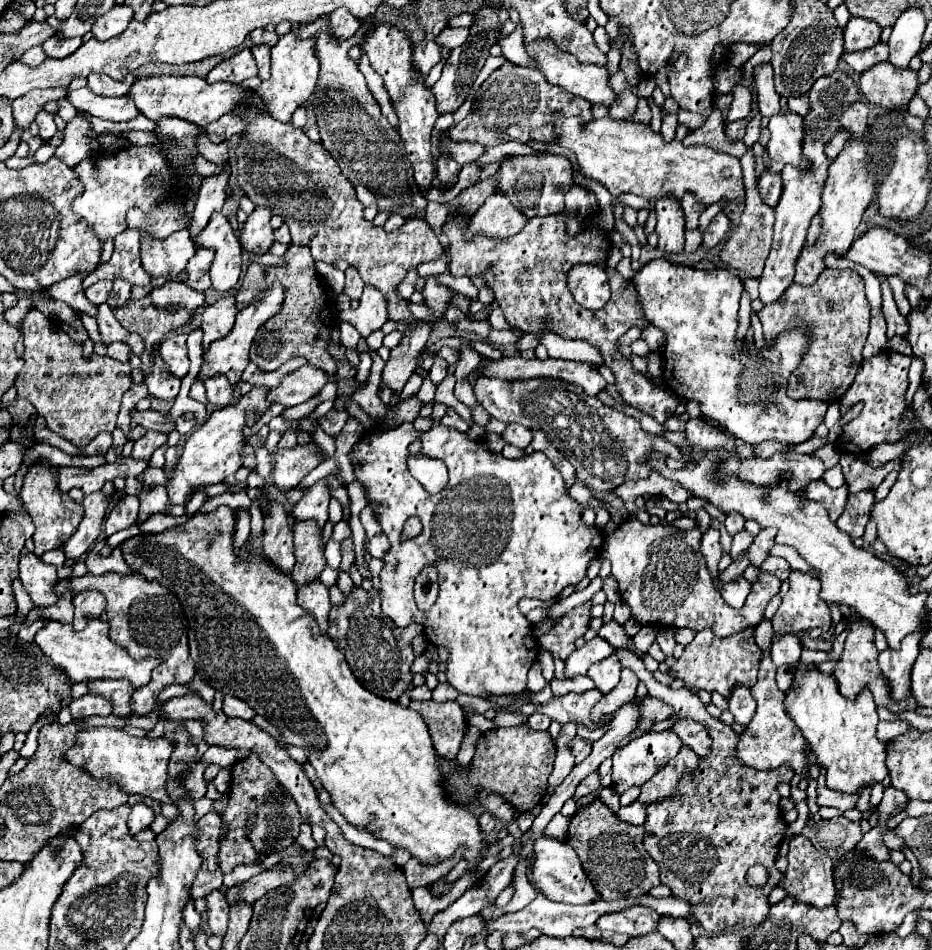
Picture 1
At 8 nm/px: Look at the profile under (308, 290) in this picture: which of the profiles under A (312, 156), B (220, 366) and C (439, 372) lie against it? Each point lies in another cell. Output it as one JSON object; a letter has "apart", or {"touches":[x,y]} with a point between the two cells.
{"A":{"touches":[308,247]},"B":{"touches":[268,318]},"C":"apart"}

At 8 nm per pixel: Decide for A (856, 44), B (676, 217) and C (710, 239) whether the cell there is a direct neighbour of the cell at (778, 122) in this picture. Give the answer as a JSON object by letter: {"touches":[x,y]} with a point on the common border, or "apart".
{"A":"apart","B":"apart","C":"apart"}

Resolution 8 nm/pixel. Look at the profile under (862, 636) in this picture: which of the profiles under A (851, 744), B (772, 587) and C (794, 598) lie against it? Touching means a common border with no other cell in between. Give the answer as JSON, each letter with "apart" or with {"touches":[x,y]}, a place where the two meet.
{"A":{"touches":[856,694]},"B":"apart","C":"apart"}

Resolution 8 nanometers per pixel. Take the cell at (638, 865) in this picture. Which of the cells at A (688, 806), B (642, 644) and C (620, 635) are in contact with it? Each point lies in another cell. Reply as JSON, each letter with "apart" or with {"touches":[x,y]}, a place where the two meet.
{"A":{"touches":[650,855]},"B":"apart","C":"apart"}

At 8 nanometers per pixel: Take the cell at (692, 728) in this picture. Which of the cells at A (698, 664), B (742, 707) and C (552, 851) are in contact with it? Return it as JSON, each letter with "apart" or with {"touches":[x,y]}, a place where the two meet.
{"A":"apart","B":"apart","C":"apart"}

